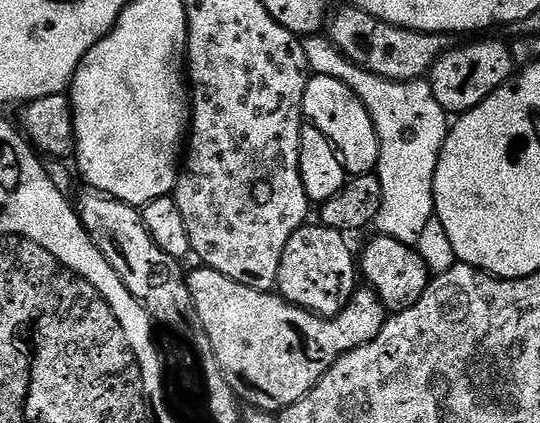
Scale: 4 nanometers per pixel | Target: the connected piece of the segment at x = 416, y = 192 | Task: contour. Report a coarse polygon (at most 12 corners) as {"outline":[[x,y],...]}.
{"outline":[[302,38],[312,74],[345,83],[379,136],[374,228],[415,247],[435,216],[449,114],[430,84],[357,67]]}

